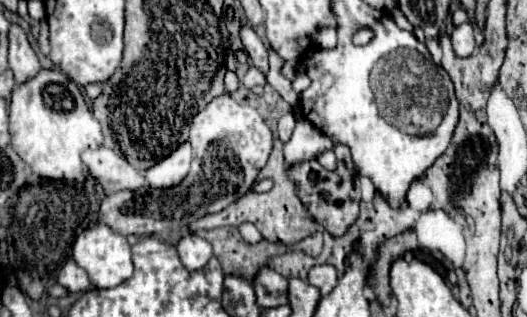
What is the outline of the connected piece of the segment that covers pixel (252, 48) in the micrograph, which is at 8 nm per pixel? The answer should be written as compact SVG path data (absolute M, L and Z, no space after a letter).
M249 26L241 28L241 40L243 40L243 46L245 46L253 66L259 68L267 76L267 72L269 72L269 54L267 54L267 48L265 48L263 40Z

